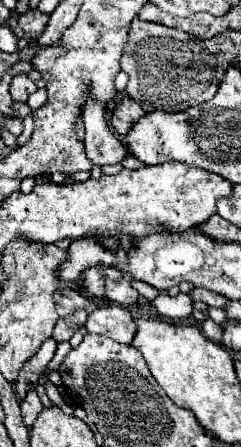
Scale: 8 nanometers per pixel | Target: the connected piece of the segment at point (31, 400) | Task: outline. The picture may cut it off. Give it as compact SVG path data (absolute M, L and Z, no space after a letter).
M36 390L28 391L24 401L22 401L20 405L20 408L22 419L24 419L24 425L26 425L28 431L30 431L32 425L34 425L34 421L36 421L36 417L38 417L38 413L42 411L42 403Z

